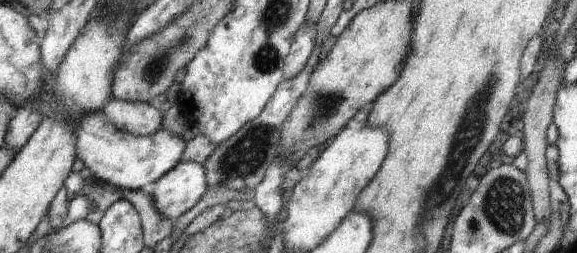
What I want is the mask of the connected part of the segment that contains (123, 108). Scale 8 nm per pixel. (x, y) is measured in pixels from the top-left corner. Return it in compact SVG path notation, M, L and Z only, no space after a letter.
M111 98L102 108L118 130L134 136L148 136L162 126L163 114L148 103Z

